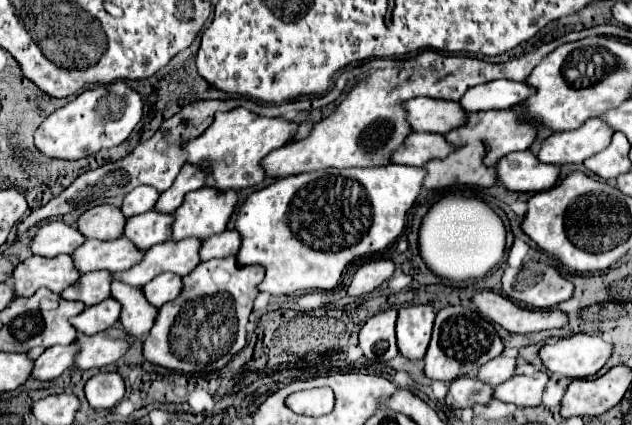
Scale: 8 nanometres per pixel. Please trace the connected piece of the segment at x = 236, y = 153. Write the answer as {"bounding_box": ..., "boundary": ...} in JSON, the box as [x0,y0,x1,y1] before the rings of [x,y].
{"bounding_box":[185,107,299,191],"boundary":[[[243,107],[227,113],[217,113],[215,121],[201,137],[185,143],[187,161],[203,167],[211,165],[211,173],[205,181],[207,187],[215,187],[219,191],[253,187],[265,179],[265,171],[261,167],[263,157],[273,149],[289,143],[291,135],[295,135],[295,127],[299,127],[299,123],[281,117],[261,117]]]}

